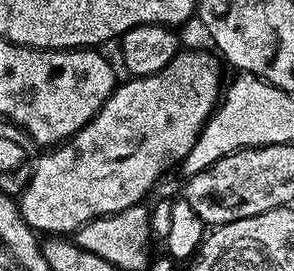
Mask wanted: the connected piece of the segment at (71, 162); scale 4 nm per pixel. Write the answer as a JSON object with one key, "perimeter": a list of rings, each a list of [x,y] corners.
{"perimeter":[[[178,51],[177,56],[171,58],[171,62],[167,62],[167,66],[163,66],[163,70],[159,70],[150,76],[135,76],[126,79],[126,84],[118,83],[103,107],[101,107],[74,136],[69,137],[68,140],[56,146],[50,147],[48,151],[46,151],[49,152],[46,156],[45,153],[38,155],[37,163],[33,165],[33,173],[29,179],[29,185],[19,194],[19,203],[23,218],[27,218],[27,222],[37,233],[73,234],[76,233],[78,228],[82,228],[84,224],[91,222],[95,218],[99,218],[100,216],[113,216],[119,210],[127,210],[131,206],[140,204],[146,199],[144,196],[156,186],[157,179],[159,179],[173,163],[174,167],[178,162],[184,160],[185,156],[195,146],[195,142],[201,136],[203,126],[207,123],[210,116],[213,115],[223,96],[223,83],[221,84],[221,68],[223,69],[223,64],[212,51],[209,52]]]}

